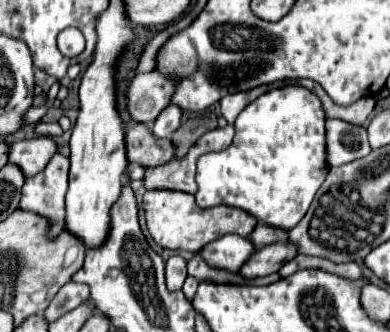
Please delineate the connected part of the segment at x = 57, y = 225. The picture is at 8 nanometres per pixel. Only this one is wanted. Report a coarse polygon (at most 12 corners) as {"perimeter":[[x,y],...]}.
{"perimeter":[[54,153],[26,177],[20,209],[48,219],[48,239],[64,229],[70,161]]}

